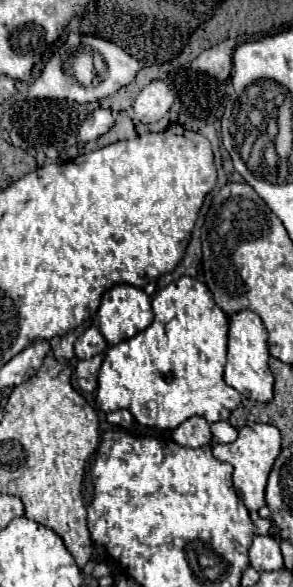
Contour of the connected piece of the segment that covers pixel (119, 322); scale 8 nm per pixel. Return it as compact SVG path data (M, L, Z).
M116 284L104 296L98 310L100 332L110 346L120 344L152 322L150 298L144 290L130 284Z

